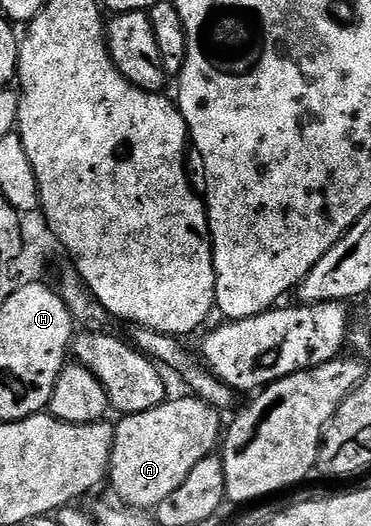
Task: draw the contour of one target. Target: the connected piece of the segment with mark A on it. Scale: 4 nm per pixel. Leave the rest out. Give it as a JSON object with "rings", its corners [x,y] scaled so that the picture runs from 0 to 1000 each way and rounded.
{"rings":[[[501,749],[493,760],[450,759],[447,766],[410,779],[356,783],[326,793],[329,800],[307,806],[307,846],[296,865],[296,895],[291,920],[307,926],[307,935],[332,960],[361,970],[415,970],[507,901],[518,901],[518,886],[553,867],[569,865],[590,850],[593,831],[604,821],[604,798],[593,793],[590,778],[561,772],[547,760]]]}

